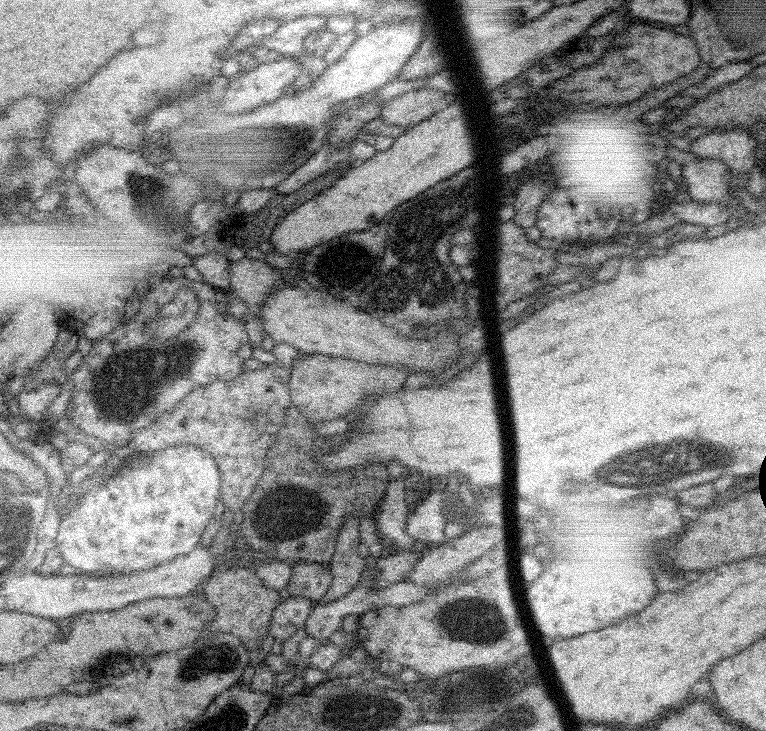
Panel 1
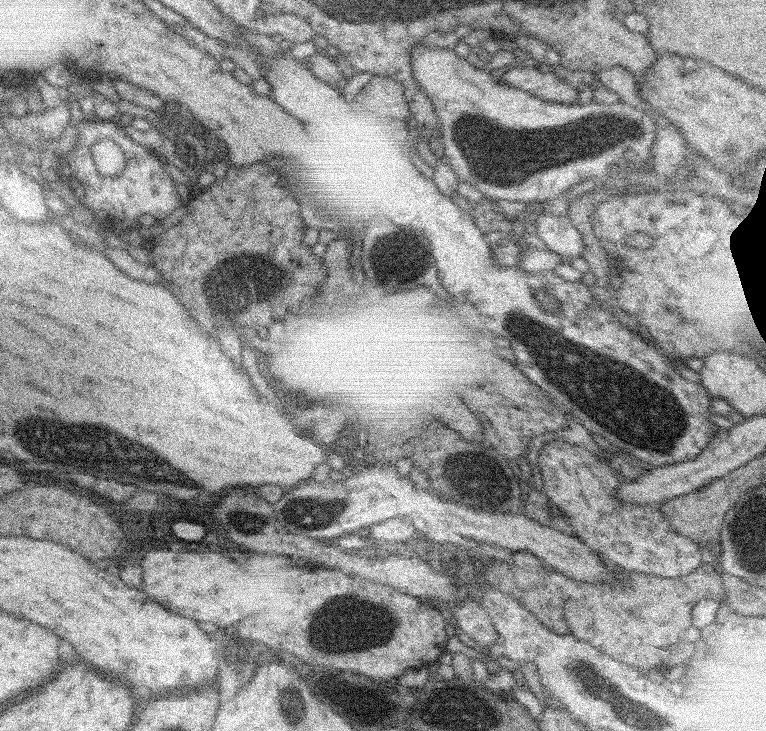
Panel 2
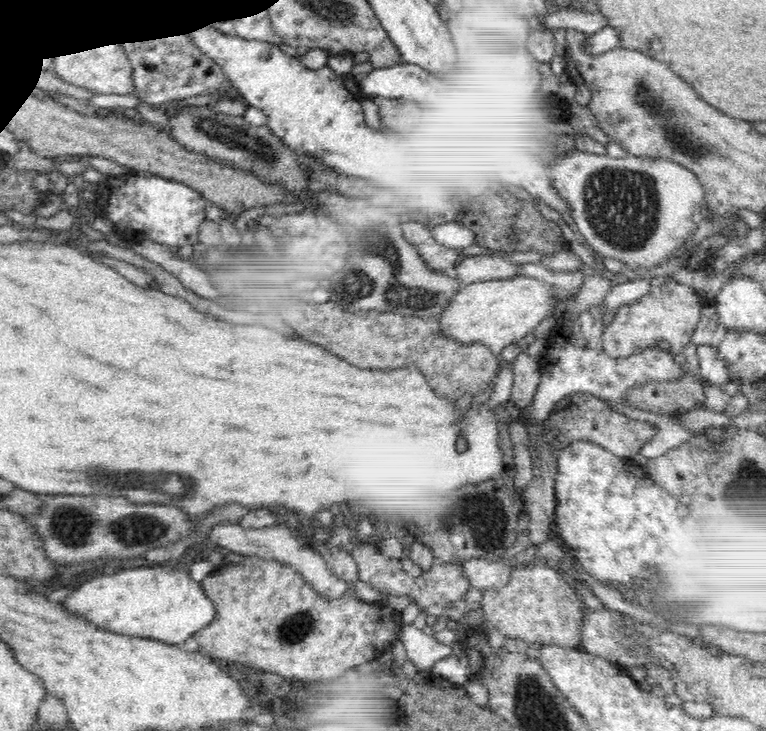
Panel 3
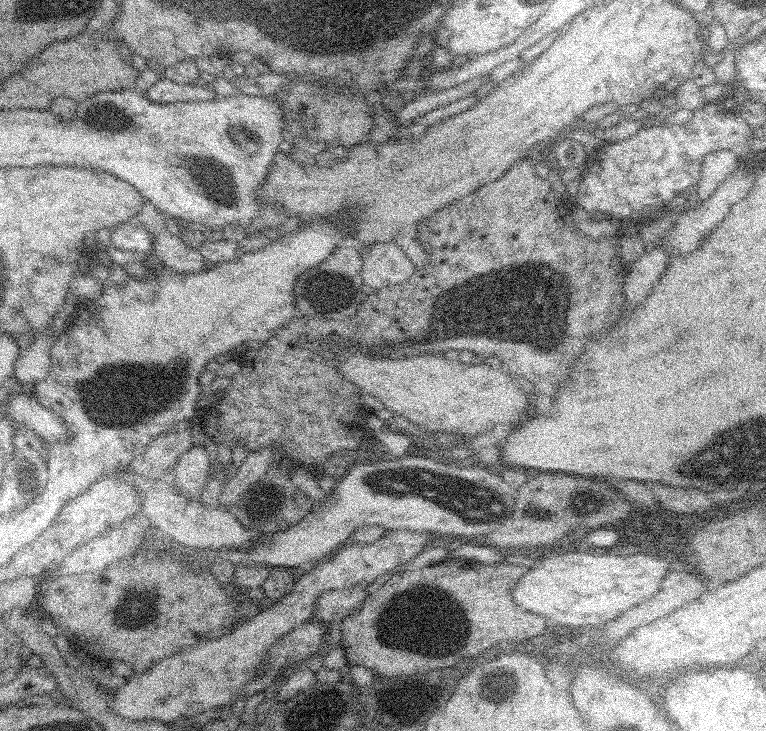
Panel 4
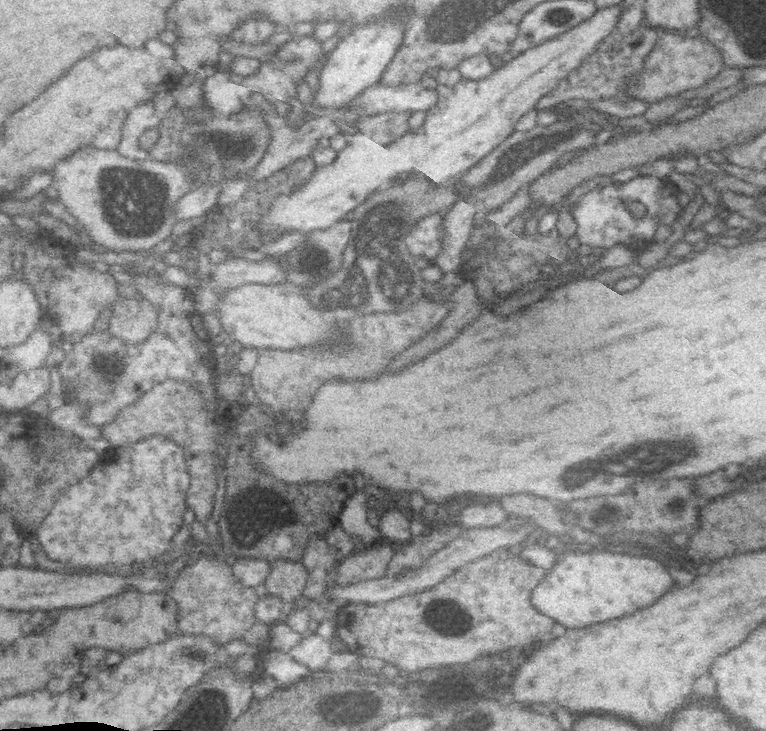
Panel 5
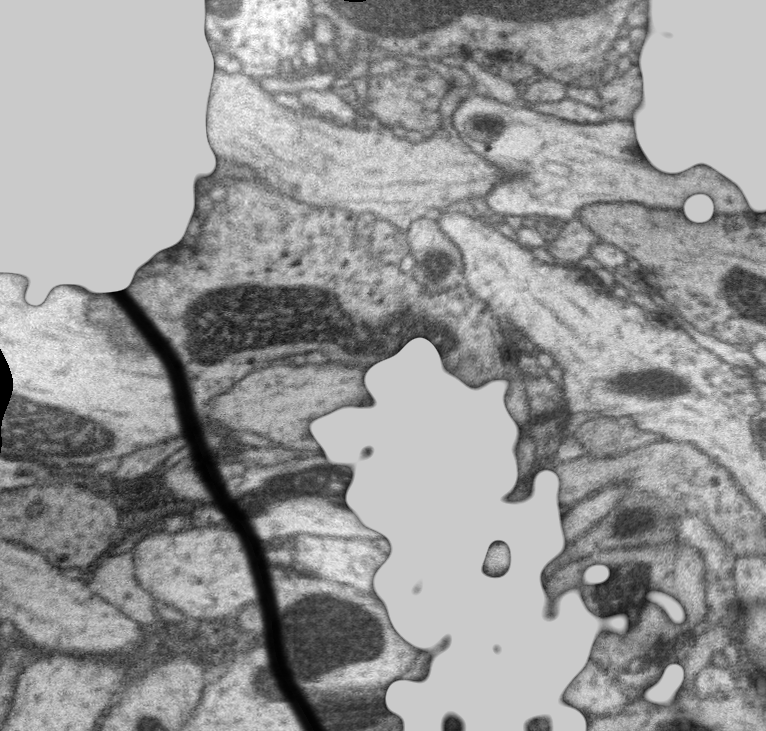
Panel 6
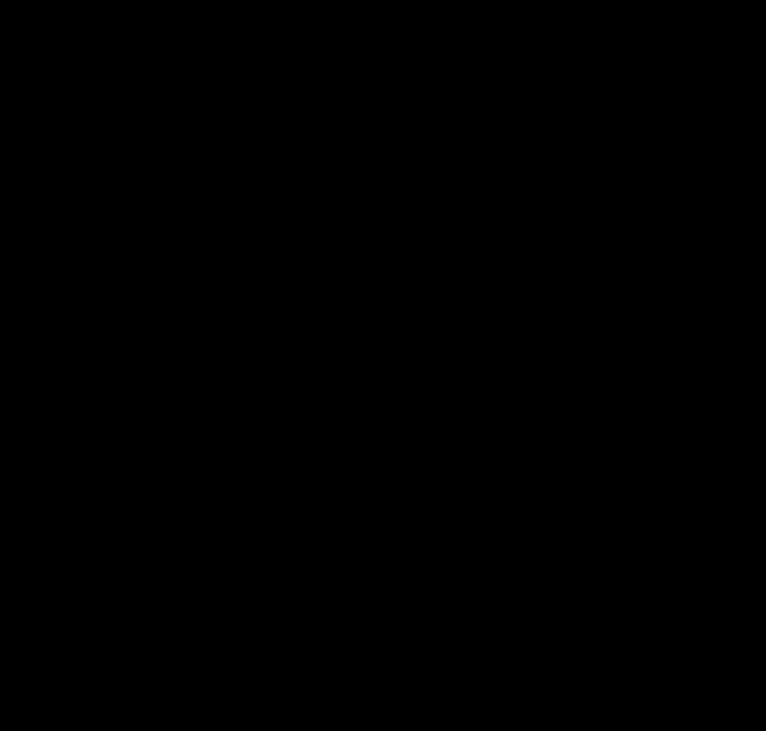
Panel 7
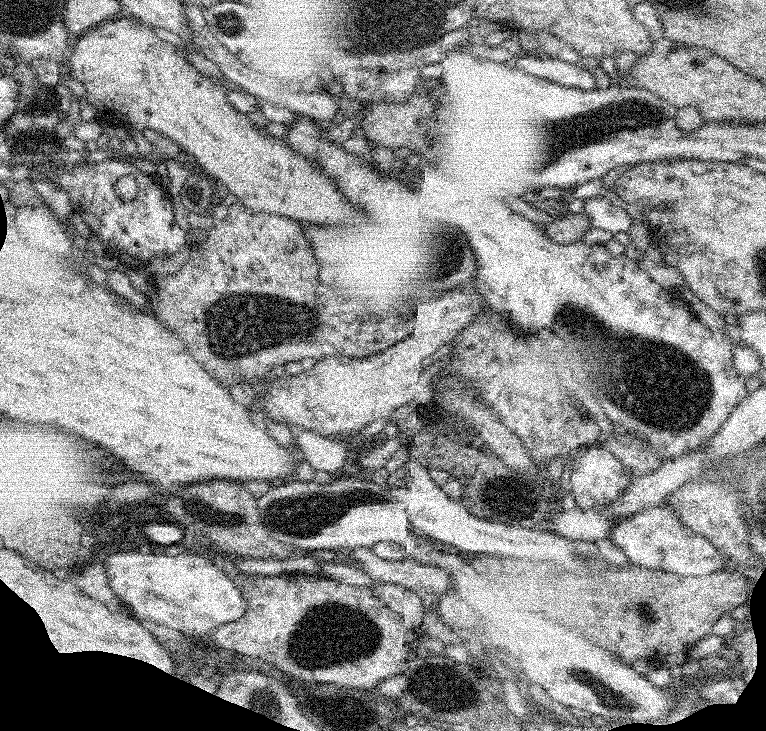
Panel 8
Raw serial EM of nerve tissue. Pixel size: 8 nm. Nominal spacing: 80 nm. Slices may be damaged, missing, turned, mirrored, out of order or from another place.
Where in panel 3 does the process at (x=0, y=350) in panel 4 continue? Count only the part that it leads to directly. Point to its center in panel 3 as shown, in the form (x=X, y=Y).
(x=741, y=305)

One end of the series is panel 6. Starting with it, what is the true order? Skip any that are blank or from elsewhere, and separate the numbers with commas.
6, 4, 8, 2, 1, 5, 3

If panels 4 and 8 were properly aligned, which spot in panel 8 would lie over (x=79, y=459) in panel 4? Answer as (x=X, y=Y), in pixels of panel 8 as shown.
(x=718, y=458)

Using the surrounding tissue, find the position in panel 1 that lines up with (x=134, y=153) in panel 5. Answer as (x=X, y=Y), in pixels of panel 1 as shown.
(x=158, y=158)

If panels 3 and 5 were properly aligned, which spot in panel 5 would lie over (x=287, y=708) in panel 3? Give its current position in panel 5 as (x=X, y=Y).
(x=462, y=696)

